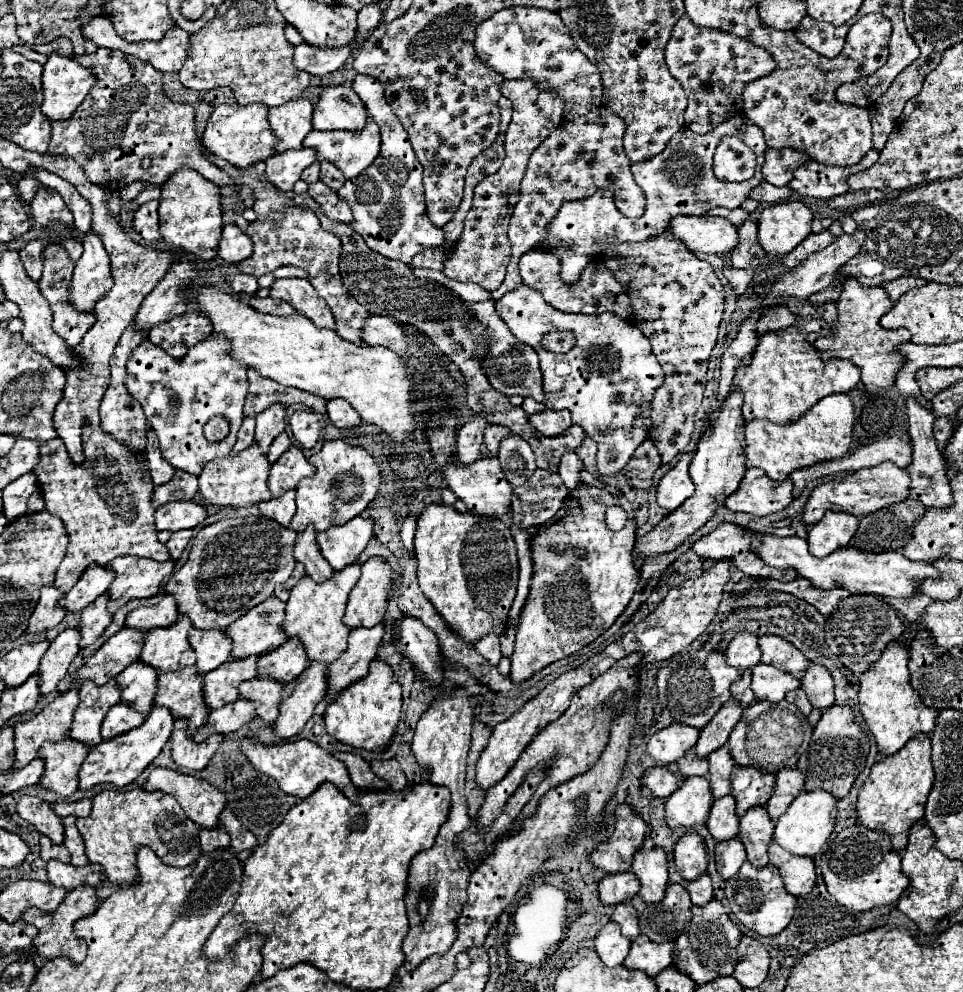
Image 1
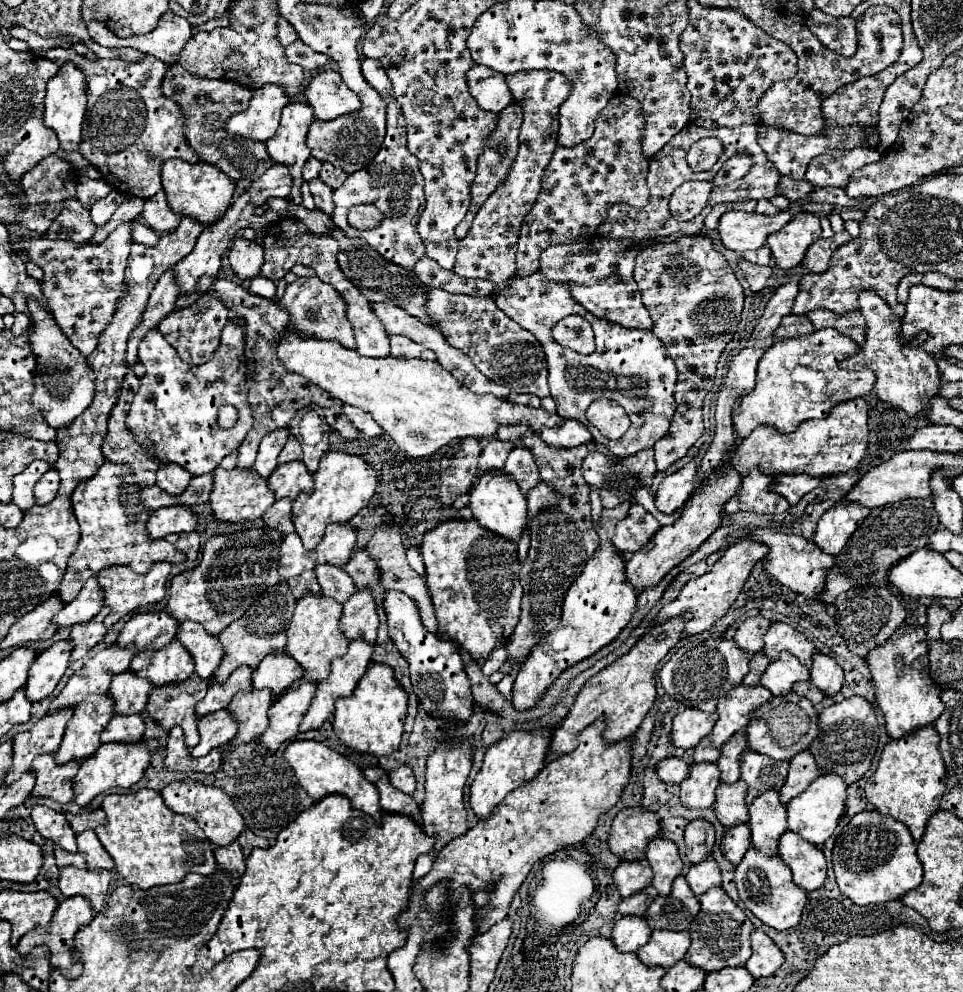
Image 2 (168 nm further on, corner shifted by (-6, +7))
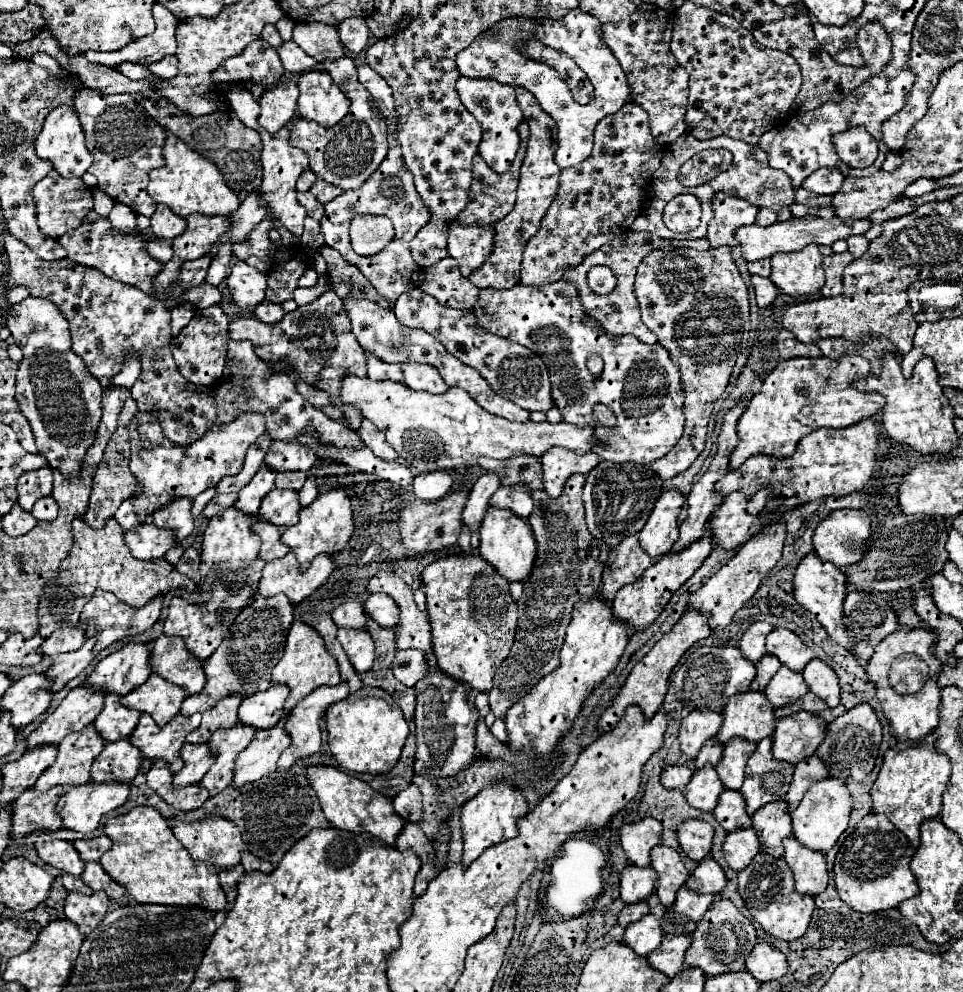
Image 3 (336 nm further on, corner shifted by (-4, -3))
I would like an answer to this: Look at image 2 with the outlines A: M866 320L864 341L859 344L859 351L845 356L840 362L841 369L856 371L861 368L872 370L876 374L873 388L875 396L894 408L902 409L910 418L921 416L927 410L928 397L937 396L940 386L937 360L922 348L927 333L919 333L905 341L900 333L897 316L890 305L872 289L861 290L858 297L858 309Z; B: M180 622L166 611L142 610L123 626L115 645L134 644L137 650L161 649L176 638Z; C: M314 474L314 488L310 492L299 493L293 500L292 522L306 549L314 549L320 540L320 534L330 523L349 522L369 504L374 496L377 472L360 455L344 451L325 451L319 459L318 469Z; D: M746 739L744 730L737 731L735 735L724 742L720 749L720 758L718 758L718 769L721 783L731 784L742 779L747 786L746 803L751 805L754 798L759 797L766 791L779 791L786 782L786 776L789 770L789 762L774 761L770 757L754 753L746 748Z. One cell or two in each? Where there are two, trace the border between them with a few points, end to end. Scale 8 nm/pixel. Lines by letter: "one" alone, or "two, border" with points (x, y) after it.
A: one
B: one
C: one
D: two, border (746, 750), (740, 755), (738, 761), (740, 778)

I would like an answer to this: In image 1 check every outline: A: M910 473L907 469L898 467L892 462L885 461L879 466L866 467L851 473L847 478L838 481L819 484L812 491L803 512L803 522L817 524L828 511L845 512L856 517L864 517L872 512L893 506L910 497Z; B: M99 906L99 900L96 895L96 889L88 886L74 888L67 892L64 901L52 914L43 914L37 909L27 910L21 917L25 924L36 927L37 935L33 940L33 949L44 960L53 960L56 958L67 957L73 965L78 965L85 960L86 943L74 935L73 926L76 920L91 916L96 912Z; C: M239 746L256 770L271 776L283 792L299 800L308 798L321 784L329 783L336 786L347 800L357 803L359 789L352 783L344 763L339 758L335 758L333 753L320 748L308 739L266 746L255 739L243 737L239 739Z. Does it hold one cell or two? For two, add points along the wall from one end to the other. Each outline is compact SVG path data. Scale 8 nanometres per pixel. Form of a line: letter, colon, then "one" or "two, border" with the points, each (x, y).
A: one
B: one
C: one

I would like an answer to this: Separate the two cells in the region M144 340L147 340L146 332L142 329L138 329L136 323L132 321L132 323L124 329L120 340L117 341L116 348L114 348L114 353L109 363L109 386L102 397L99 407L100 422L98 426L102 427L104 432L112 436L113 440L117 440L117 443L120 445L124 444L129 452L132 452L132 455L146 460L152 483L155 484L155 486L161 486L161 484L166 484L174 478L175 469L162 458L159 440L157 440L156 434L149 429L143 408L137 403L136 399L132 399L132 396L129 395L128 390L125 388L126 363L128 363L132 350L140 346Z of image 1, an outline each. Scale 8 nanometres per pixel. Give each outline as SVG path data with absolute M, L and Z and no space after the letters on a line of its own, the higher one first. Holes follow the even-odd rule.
M132 321L124 333L120 336L120 340L116 343L114 353L110 359L110 372L109 372L109 386L102 397L99 407L99 427L102 427L104 432L107 432L112 436L113 440L117 440L120 445L124 444L128 448L132 455L141 457L146 460L146 446L147 446L147 432L149 424L144 415L143 408L137 403L136 399L132 399L128 390L125 388L125 373L126 363L128 363L129 356L132 354L132 350L137 346L140 346L147 340L146 332L136 327L136 323Z
M148 429L147 432L146 452L147 468L152 483L155 486L161 486L161 484L170 482L174 478L175 469L162 458L159 440L157 440L156 434L151 429Z

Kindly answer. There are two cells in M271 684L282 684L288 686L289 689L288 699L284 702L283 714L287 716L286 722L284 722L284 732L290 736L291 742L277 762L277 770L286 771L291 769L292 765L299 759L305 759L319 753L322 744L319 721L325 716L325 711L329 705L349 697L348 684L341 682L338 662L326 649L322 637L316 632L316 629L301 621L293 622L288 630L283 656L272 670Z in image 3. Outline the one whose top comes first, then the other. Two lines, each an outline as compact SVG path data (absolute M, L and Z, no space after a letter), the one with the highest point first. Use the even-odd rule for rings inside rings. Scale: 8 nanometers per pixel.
M301 621L293 622L288 630L283 656L273 667L271 684L282 684L288 686L288 699L284 702L283 714L292 712L299 701L305 699L311 691L323 686L336 686L341 683L338 662L328 649L322 637L307 623Z
M341 682L336 686L318 687L318 689L311 691L305 699L297 703L292 712L286 715L284 732L290 736L291 742L278 759L277 770L289 770L299 759L305 759L315 753L319 753L322 744L319 721L325 716L325 711L329 705L333 705L337 701L346 699L347 697L349 697L348 684Z

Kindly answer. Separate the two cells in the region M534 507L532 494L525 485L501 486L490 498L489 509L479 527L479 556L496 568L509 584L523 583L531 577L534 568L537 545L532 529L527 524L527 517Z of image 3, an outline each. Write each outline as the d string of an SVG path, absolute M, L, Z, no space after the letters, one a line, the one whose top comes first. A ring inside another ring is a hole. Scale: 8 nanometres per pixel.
M516 484L515 486L499 487L490 498L489 507L508 510L520 519L527 520L535 506L528 487Z
M489 507L485 512L482 524L480 524L479 537L481 539L481 547L478 549L479 556L496 568L496 571L499 571L499 574L504 576L509 584L512 582L523 583L531 577L536 560L537 545L527 520L520 519L508 510Z

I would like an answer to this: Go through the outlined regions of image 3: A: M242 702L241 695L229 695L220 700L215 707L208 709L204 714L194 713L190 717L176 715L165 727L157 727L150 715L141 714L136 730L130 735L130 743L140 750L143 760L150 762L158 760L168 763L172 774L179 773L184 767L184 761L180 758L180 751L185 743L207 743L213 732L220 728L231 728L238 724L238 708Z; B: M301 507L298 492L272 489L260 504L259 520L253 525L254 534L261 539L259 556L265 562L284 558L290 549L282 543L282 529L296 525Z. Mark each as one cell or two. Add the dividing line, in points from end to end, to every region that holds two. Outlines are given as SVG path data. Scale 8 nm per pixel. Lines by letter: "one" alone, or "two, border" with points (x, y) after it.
A: two, border (203, 714), (200, 723), (185, 737), (185, 742)
B: two, border (259, 518), (267, 520), (281, 529)

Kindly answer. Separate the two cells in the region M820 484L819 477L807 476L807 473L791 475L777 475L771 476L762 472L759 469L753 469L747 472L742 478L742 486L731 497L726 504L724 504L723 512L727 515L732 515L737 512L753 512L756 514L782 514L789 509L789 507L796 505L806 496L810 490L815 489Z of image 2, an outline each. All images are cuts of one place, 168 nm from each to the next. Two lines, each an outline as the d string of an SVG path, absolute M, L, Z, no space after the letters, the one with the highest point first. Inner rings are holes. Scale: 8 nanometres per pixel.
M759 469L747 472L742 478L742 486L724 504L723 512L732 515L737 512L756 514L782 514L789 509L790 502L779 493L772 491L775 476L768 475Z
M807 473L791 475L777 475L772 485L772 491L785 497L794 506L806 496L810 490L815 489L820 484L819 477L807 476Z

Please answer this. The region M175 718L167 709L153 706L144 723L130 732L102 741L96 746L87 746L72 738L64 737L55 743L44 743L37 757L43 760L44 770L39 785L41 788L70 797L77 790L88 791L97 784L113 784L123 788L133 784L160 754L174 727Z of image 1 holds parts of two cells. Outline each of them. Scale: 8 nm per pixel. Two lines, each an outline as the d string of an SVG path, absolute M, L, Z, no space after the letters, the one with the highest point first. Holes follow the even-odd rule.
M153 706L147 714L144 723L130 732L102 741L92 746L80 765L77 773L78 789L88 791L97 784L113 784L117 788L123 788L133 784L137 778L150 766L154 758L160 754L164 745L169 743L169 736L174 727L175 718L167 709Z
M69 737L55 743L42 744L37 755L44 763L39 780L40 787L64 797L74 794L79 790L77 773L90 748Z

